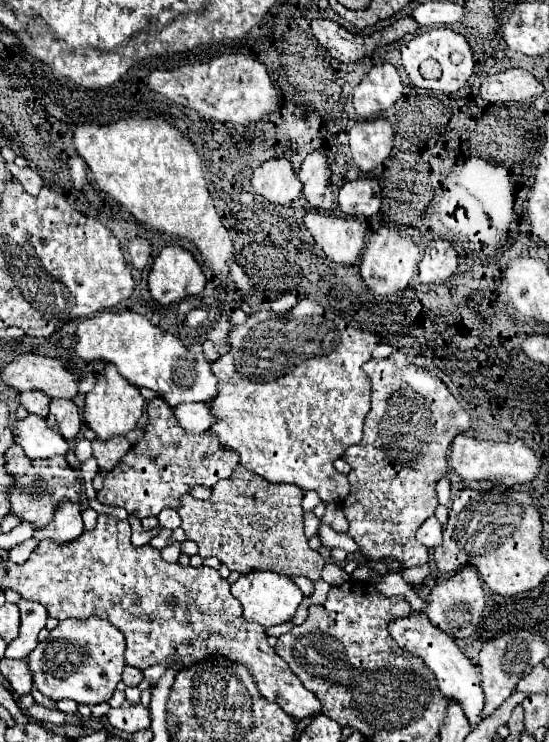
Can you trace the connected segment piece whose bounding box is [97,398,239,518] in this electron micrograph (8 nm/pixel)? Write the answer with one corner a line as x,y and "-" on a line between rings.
153,398
147,406
147,428
141,442
119,460
119,464
107,474
103,490
97,500
107,506
121,506
137,518
159,516
163,508
177,510
181,498
195,486
215,486
219,480
229,478
239,464
239,454
229,450
211,432
191,434
177,424
173,408
163,398

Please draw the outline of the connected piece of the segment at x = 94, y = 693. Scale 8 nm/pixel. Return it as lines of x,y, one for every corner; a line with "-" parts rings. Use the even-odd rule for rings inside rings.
103,618
63,620
29,654
29,670
37,690
53,700
69,698
77,704
101,704
111,698
125,668
125,638

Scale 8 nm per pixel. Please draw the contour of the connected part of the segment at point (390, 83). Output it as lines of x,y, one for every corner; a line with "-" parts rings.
389,62
375,64
359,82
353,92
353,106
363,120
375,118
385,112
403,94
399,72

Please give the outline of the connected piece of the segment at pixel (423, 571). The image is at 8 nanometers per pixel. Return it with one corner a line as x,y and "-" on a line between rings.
425,564
425,566
413,566
413,568
405,568
403,572
401,572
401,576
403,576
403,580
405,582
409,582
411,586
415,586
415,584
421,584
423,580
425,580
425,576
429,574
429,566

